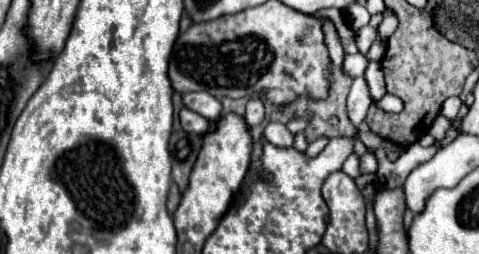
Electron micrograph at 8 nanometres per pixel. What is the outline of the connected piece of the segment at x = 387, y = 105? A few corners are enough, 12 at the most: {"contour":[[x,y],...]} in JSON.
{"contour":[[385,96],[375,104],[387,112],[399,112],[399,98]]}

